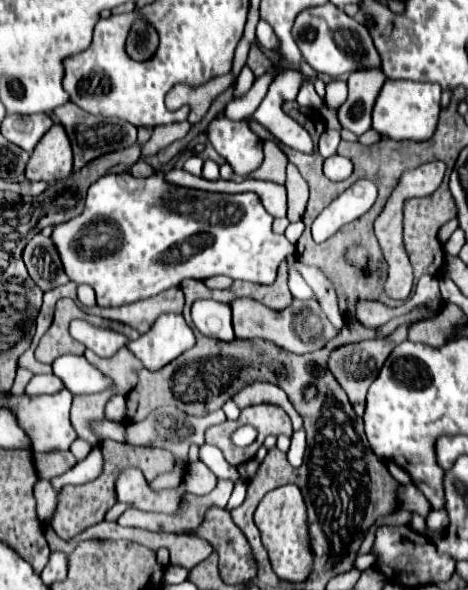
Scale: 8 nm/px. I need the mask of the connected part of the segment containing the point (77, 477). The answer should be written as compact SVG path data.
M99 445L91 449L91 453L87 455L87 459L79 461L73 469L69 469L63 477L59 479L53 479L53 485L59 489L61 485L83 485L83 483L89 483L93 479L99 477L103 469L103 457L101 457L101 449Z

